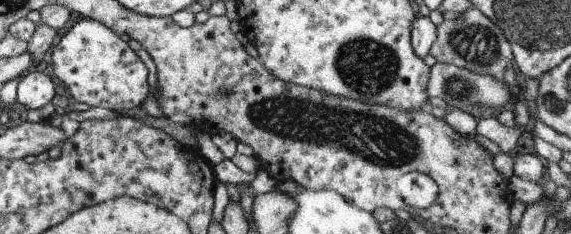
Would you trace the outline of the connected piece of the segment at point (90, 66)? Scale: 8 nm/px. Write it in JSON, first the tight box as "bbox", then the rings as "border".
{"bbox":[49,18,151,113],"border":[[[84,18],[73,24],[53,46],[49,58],[53,74],[67,88],[66,95],[87,106],[138,113],[143,99],[151,90],[151,78],[135,51],[118,34],[93,19]]]}

